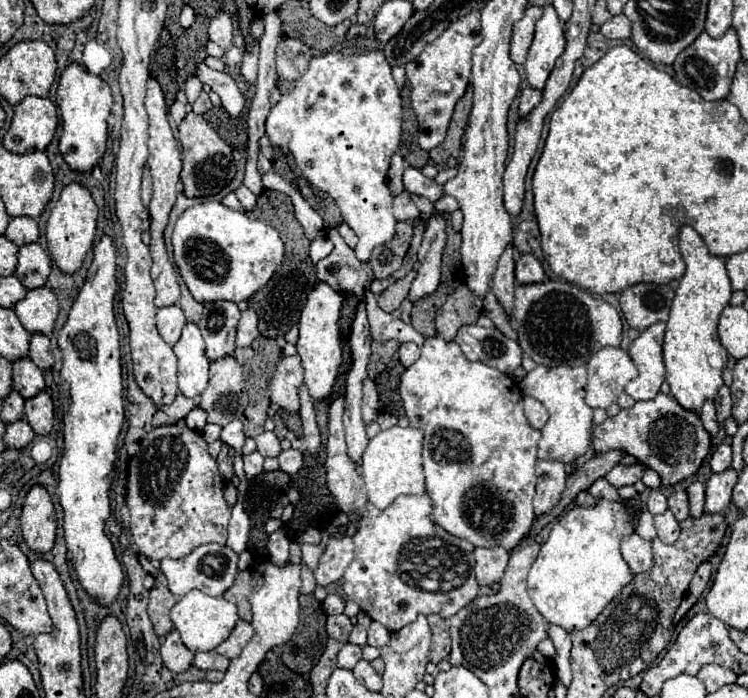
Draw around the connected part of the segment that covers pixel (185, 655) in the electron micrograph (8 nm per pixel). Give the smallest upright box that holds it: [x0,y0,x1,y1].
[160,629,194,673]

